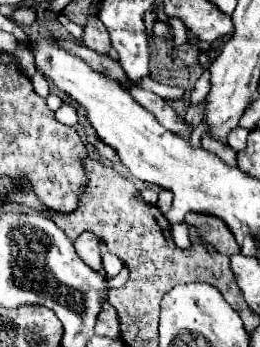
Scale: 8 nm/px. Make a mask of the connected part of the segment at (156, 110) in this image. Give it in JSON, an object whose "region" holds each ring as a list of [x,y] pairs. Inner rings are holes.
{"region":[[[132,87],[130,93],[132,93],[132,97],[134,97],[144,109],[148,109],[148,111],[158,119],[158,123],[162,123],[162,127],[166,127],[166,129],[170,129],[170,131],[174,131],[174,133],[178,133],[178,131],[180,131],[180,133],[182,133],[182,131],[192,131],[192,127],[178,123],[178,117],[176,117],[176,113],[174,113],[174,109],[172,109],[162,97],[153,92],[138,89],[138,87]]]}

